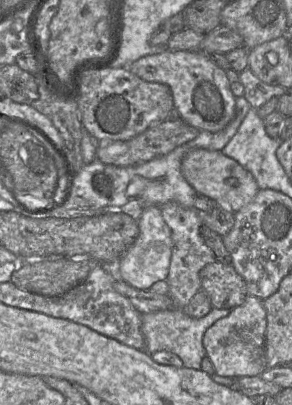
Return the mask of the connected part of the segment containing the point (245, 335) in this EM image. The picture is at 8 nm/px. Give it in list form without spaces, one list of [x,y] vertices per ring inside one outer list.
[[[247,296],[245,301],[233,308],[230,313],[213,323],[204,333],[202,344],[206,357],[211,361],[214,373],[230,378],[257,376],[267,369],[265,356],[266,312],[263,300],[255,296]]]

